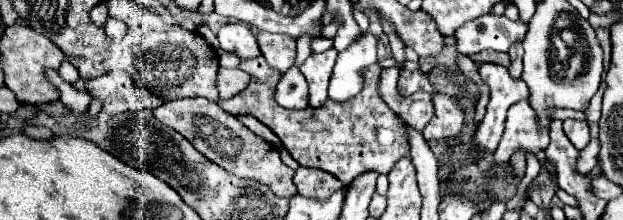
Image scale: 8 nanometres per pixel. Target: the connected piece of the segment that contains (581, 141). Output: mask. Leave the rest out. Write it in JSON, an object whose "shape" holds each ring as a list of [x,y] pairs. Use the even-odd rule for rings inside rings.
{"shape":[[[566,119],[564,121],[564,133],[570,139],[570,143],[576,149],[584,149],[590,141],[590,131],[586,121],[576,121],[576,119]]]}

